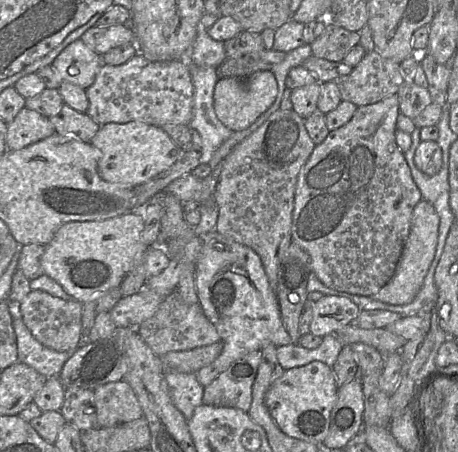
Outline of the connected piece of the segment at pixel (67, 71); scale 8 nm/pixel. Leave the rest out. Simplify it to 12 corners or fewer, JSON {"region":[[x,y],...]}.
{"region":[[77,39],[51,66],[62,81],[87,89],[101,55]]}

